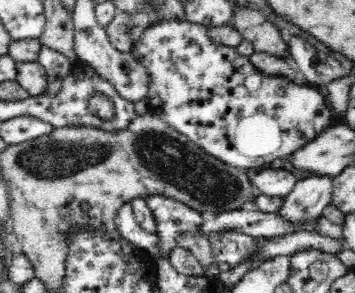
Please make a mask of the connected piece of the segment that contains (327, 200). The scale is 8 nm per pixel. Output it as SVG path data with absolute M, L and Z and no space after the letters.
M308 174L298 180L293 190L284 197L278 213L293 224L321 217L325 207L332 204L333 179L330 175Z

